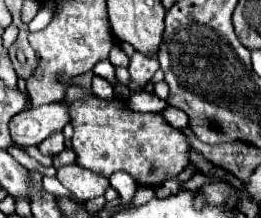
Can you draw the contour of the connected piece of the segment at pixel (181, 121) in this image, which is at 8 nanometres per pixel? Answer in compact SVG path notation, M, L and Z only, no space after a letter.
M167 105L167 107L161 111L161 115L165 117L165 121L167 121L171 127L177 127L177 129L185 129L187 123L189 123L187 115L185 115L181 109L175 109L175 107L171 107L171 105Z

